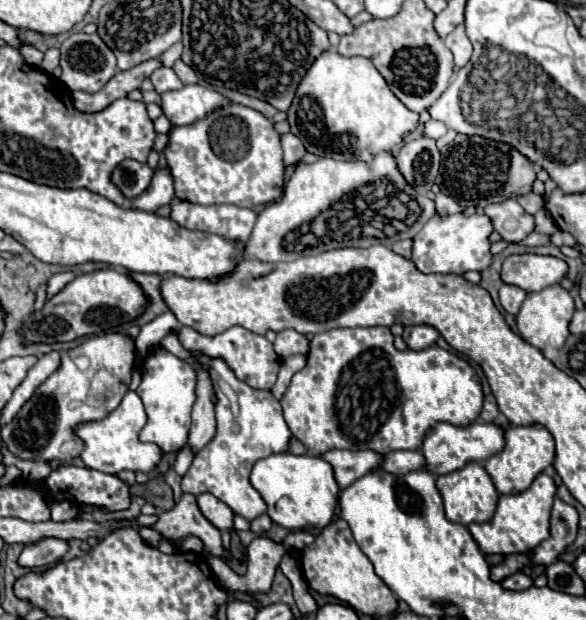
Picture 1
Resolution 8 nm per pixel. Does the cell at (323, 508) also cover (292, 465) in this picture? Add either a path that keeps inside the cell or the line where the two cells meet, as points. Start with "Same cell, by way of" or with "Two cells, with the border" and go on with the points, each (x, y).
Same cell, by way of (304, 482)

